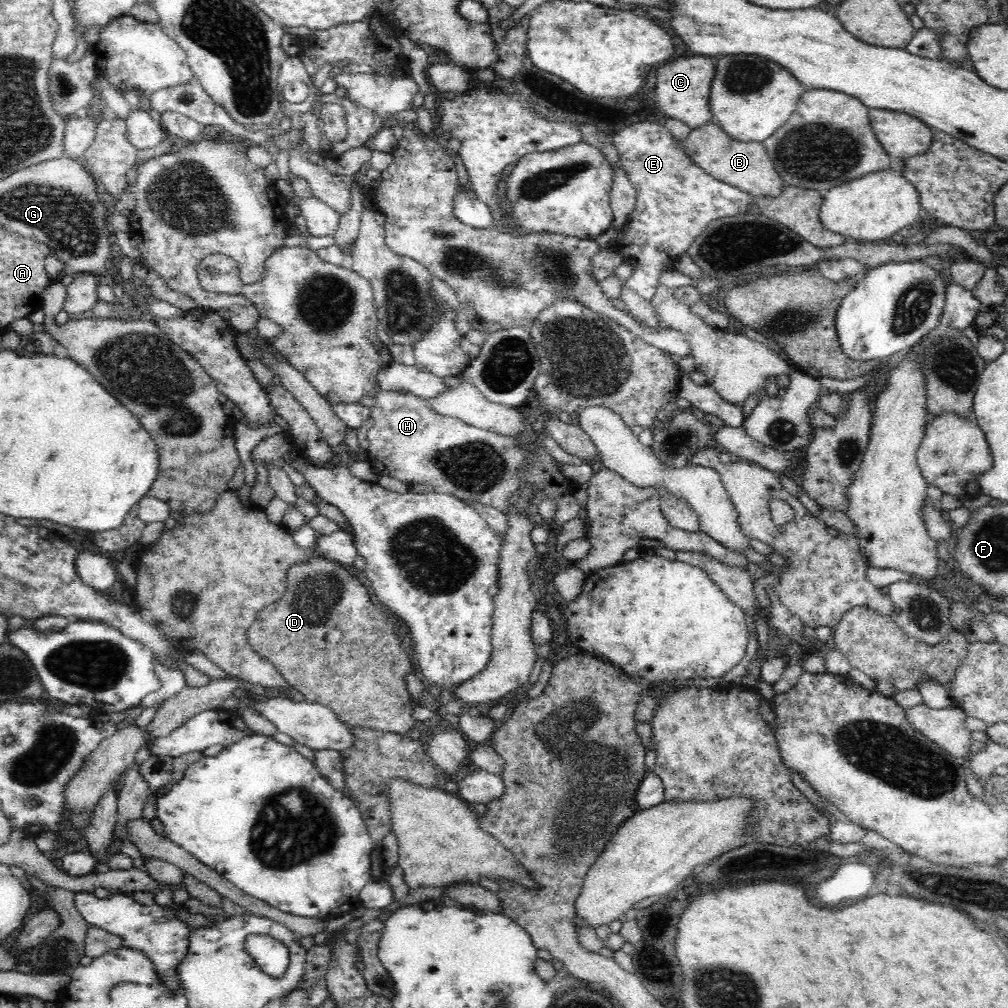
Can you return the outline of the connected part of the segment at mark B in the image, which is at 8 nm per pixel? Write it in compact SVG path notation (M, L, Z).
M708 122L698 128L691 129L690 134L682 140L685 153L702 170L713 178L739 190L746 191L755 197L780 196L784 191L785 183L775 170L763 142L740 142L734 140L720 126Z

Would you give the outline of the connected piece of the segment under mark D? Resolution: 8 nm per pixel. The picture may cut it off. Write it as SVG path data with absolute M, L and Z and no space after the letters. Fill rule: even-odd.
M314 554L314 557L308 563L295 565L288 570L286 595L282 600L278 600L274 606L270 606L270 608L262 610L262 614L258 614L258 620L254 620L254 624L248 628L246 640L258 655L272 662L276 671L281 673L290 687L294 687L300 694L303 694L304 701L315 702L331 708L338 720L345 722L350 727L361 726L372 730L406 735L408 730L414 728L417 723L412 717L412 710L414 710L416 704L408 693L405 681L406 674L415 671L414 662L410 661L411 657L408 656L408 650L404 648L404 642L396 631L398 628L388 620L388 616L385 616L380 608L371 602L367 589L365 579L356 571L351 573L350 568Z

